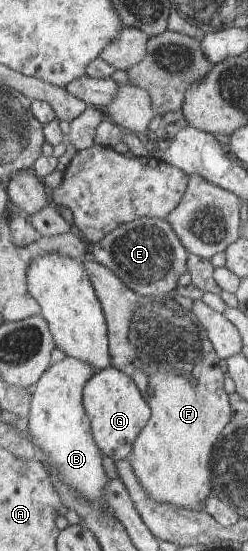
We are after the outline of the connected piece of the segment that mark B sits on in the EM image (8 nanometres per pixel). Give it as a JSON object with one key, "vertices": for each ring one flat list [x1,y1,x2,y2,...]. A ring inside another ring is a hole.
{"vertices":[[65,356,41,376,33,394,31,411,27,417,29,433,36,450,48,455,48,460,60,478,80,497,99,504,108,514,119,520,104,496,109,477,103,469,102,451,92,430,92,418,84,404,84,389,97,371,96,365,75,356]]}

